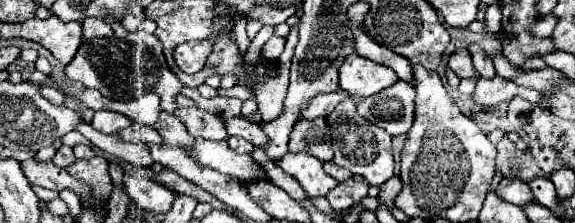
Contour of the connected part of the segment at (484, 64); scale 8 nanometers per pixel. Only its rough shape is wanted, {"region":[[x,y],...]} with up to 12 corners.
{"region":[[470,45],[474,67],[480,77],[494,77],[492,57]]}

